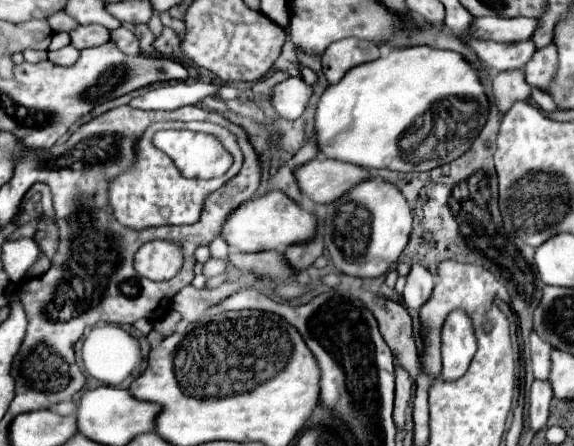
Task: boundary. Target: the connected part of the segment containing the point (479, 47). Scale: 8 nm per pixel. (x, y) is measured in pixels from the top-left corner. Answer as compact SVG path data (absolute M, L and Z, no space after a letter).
M468 39L468 45L478 53L482 63L492 71L512 71L524 69L530 57L534 55L536 47L532 41L522 43L488 43L488 41L474 41Z

